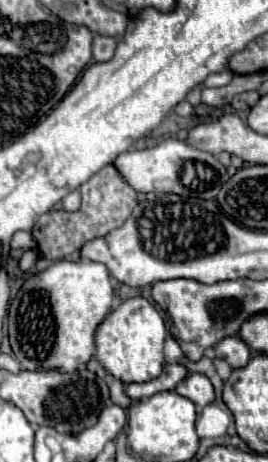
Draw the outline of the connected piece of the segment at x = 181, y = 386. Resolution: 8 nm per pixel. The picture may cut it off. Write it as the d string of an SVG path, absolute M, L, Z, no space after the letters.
M190 373L182 383L178 383L176 393L190 399L198 407L204 407L214 401L214 387L206 375Z

